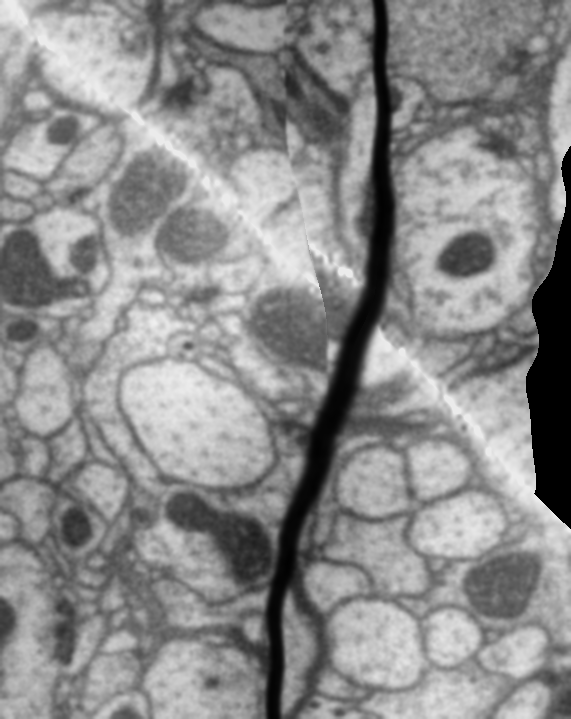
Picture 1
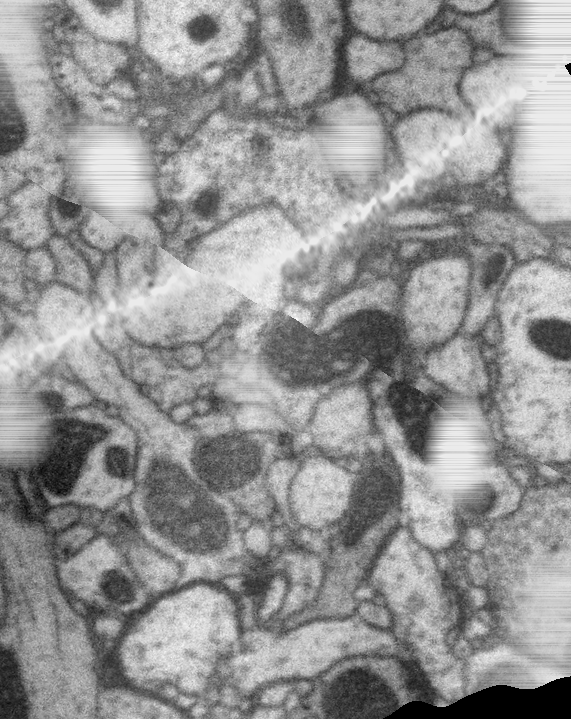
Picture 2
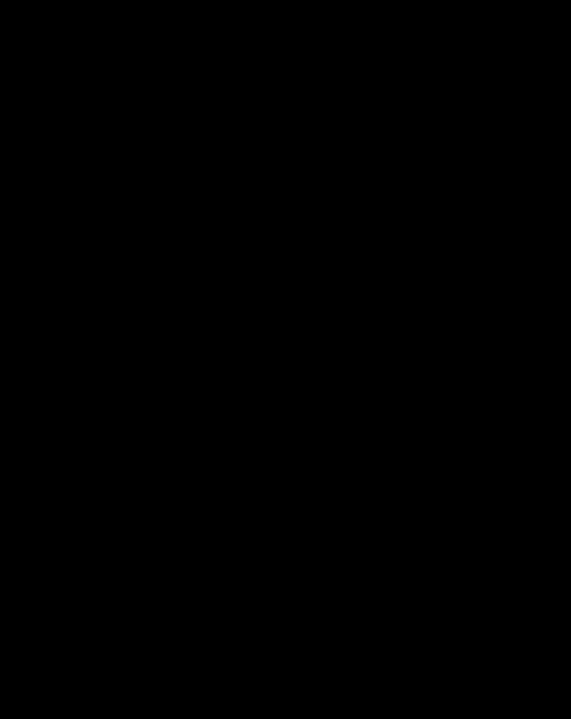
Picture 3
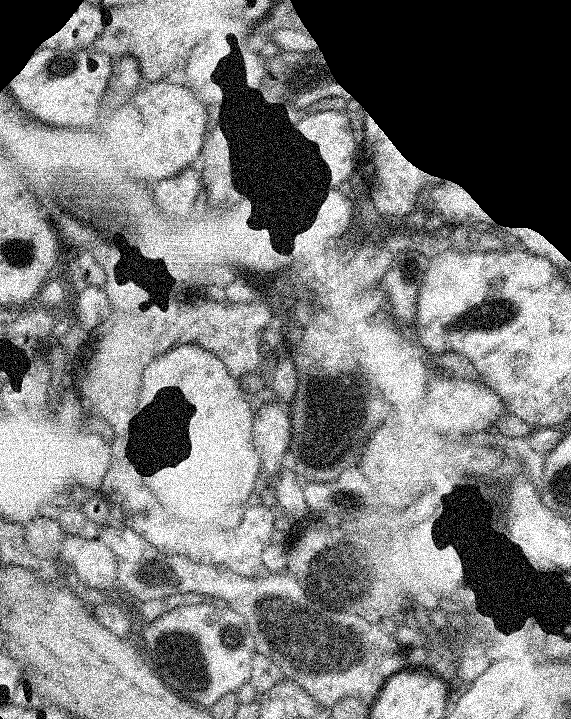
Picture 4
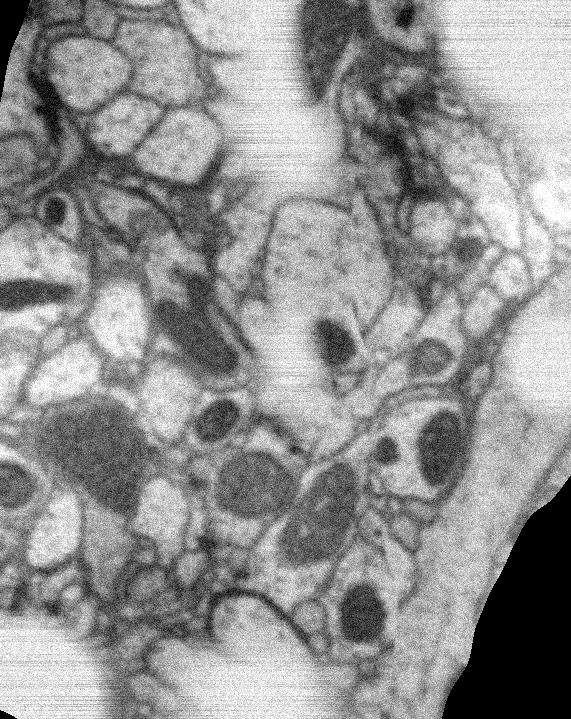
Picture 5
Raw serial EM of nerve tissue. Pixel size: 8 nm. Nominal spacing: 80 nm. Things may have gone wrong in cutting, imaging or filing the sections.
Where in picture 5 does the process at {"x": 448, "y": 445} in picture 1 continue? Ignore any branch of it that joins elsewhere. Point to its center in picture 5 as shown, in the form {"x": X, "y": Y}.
{"x": 116, "y": 128}

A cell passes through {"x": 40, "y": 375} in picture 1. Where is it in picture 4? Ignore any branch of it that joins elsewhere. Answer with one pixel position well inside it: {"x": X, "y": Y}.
{"x": 94, "y": 563}

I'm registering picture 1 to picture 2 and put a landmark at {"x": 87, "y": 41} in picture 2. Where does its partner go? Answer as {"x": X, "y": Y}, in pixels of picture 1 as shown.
{"x": 99, "y": 694}

